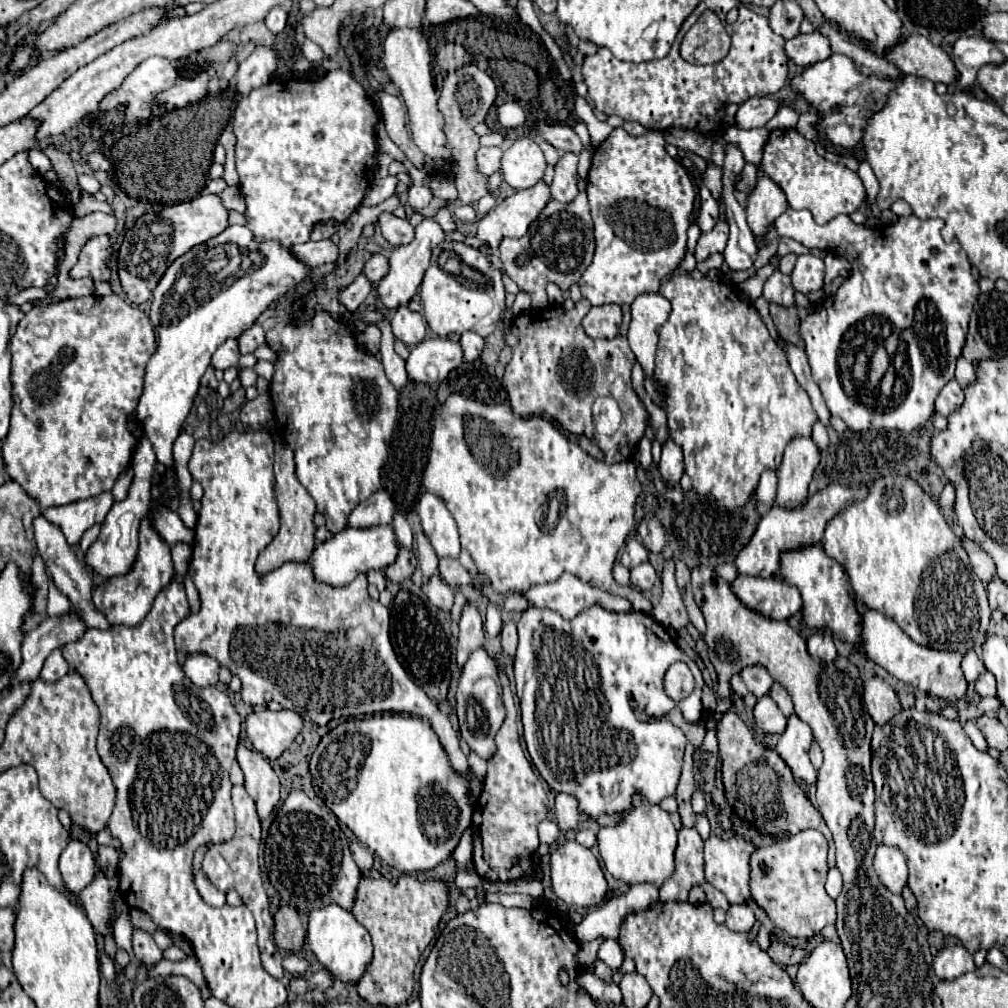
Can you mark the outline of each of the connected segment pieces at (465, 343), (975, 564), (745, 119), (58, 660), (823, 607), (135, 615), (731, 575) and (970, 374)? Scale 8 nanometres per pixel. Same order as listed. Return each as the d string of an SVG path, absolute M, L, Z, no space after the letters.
M467 331L461 335L459 343L463 349L463 361L475 361L475 359L479 359L479 353L483 351L485 339L481 335L477 335L475 331Z
M961 537L963 541L963 547L969 555L969 561L971 561L971 569L975 571L975 575L983 581L983 583L989 583L993 577L995 577L995 563L993 559L973 541L969 541L967 537Z
M753 97L745 101L737 111L737 125L741 129L765 127L765 123L777 113L777 109L785 105L785 101L777 101L771 97Z
M55 649L55 653L49 653L47 661L43 663L41 679L43 679L43 681L47 681L47 683L53 683L53 681L61 679L67 671L69 671L69 663L63 659L61 649Z
M819 543L805 545L795 551L783 551L779 557L779 575L785 583L795 585L799 589L801 599L803 599L801 623L807 629L817 629L817 631L829 629L843 643L853 643L853 645L861 647L863 619L861 619L857 603L851 595L847 571L843 569L843 565L839 565L839 561L827 557Z
M143 517L141 527L139 527L137 559L141 561L135 561L135 565L131 567L127 575L109 577L105 583L99 585L99 589L95 589L93 601L111 625L119 625L119 623L127 627L139 625L145 619L145 615L151 611L157 593L163 591L171 583L171 577L175 575L171 547L159 537L159 533L155 533L155 527L151 525L151 517Z
M721 563L715 567L715 573L719 573L719 577L723 577L727 583L731 583L737 577L737 569L731 563Z
M959 359L957 361L957 371L955 371L955 379L959 381L959 385L965 389L967 385L973 385L977 381L975 377L975 367L967 361L967 359Z

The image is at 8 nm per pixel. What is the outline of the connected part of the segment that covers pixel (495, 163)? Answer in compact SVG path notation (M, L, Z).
M481 147L477 151L477 163L479 163L481 173L493 175L495 171L499 171L499 167L501 167L501 155L503 155L501 147Z

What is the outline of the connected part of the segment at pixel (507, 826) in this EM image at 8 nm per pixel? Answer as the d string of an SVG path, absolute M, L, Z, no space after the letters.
M499 673L503 685L503 701L507 717L495 735L495 755L487 759L487 775L483 779L481 795L473 811L473 865L475 871L487 881L517 881L533 871L533 853L539 847L537 825L547 819L547 793L533 773L529 759L525 757L519 733L517 733L517 709L515 697L509 689L509 681Z

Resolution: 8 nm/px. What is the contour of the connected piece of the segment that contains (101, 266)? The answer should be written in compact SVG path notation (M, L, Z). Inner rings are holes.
M101 235L101 237L91 237L81 253L77 263L71 269L71 277L73 279L83 279L89 277L93 281L109 281L111 279L111 269L109 269L109 243L111 237L109 235Z

